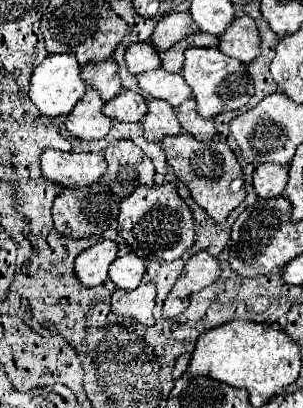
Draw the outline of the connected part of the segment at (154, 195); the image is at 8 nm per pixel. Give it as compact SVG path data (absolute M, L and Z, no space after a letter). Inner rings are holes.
M166 183L154 187L138 187L120 203L118 235L142 259L176 261L194 243L194 219L174 185Z

